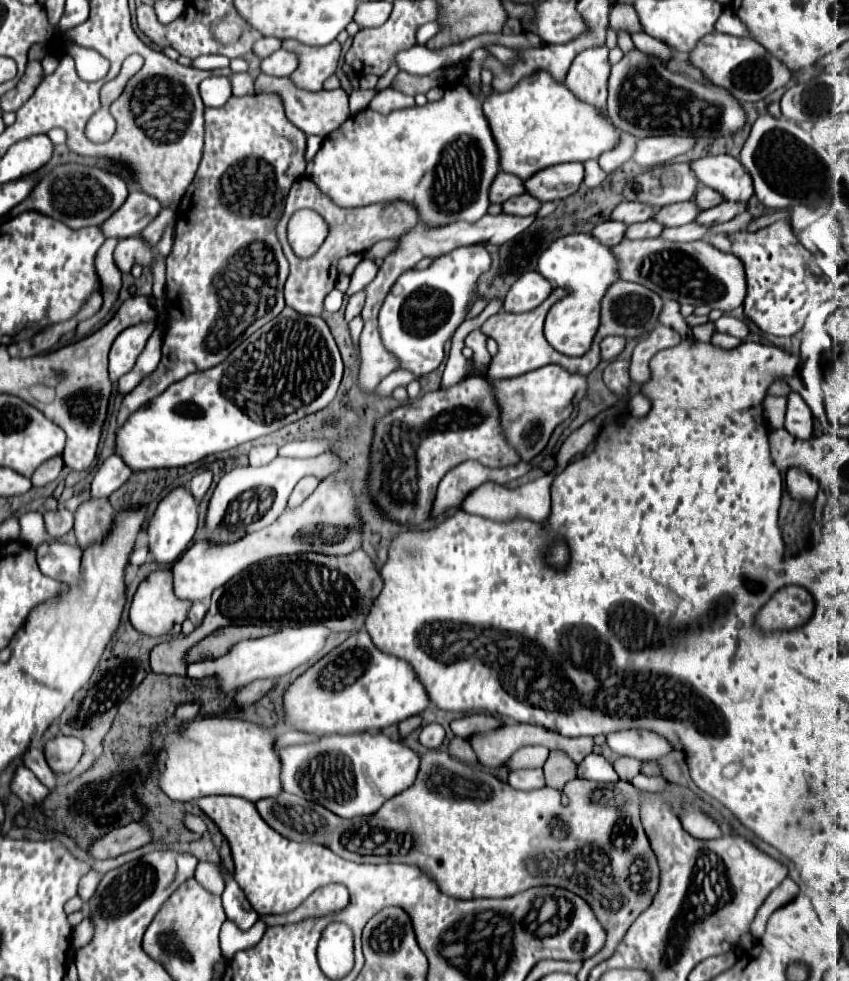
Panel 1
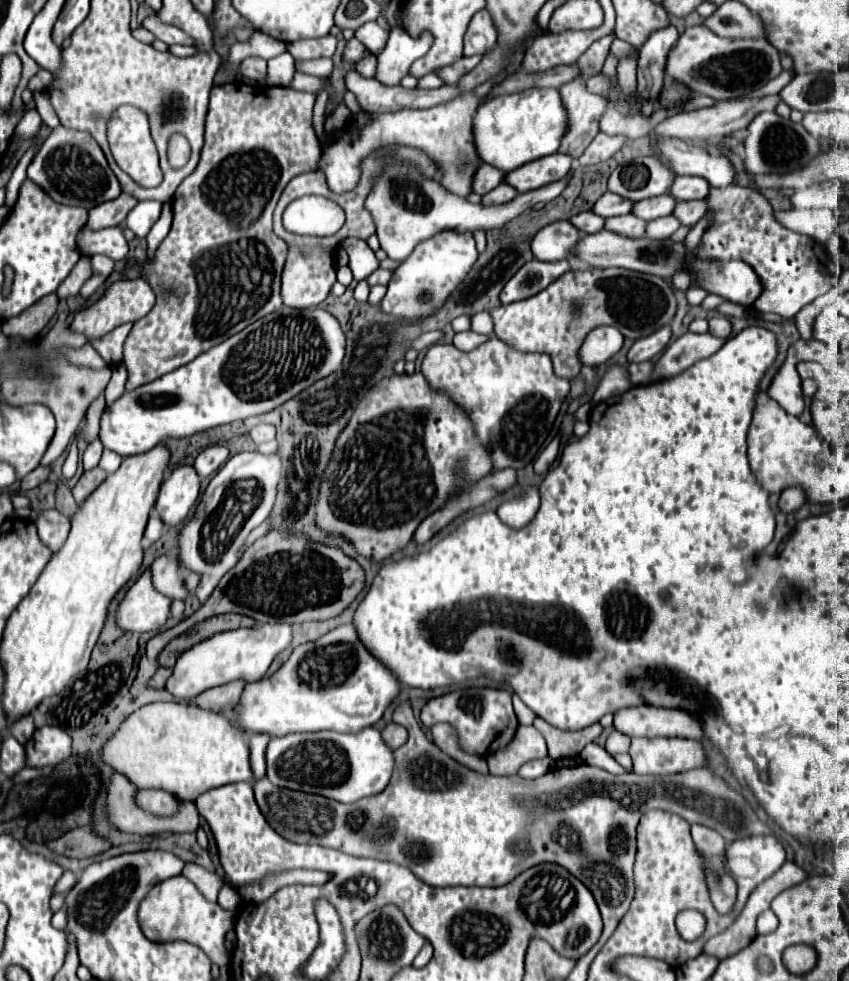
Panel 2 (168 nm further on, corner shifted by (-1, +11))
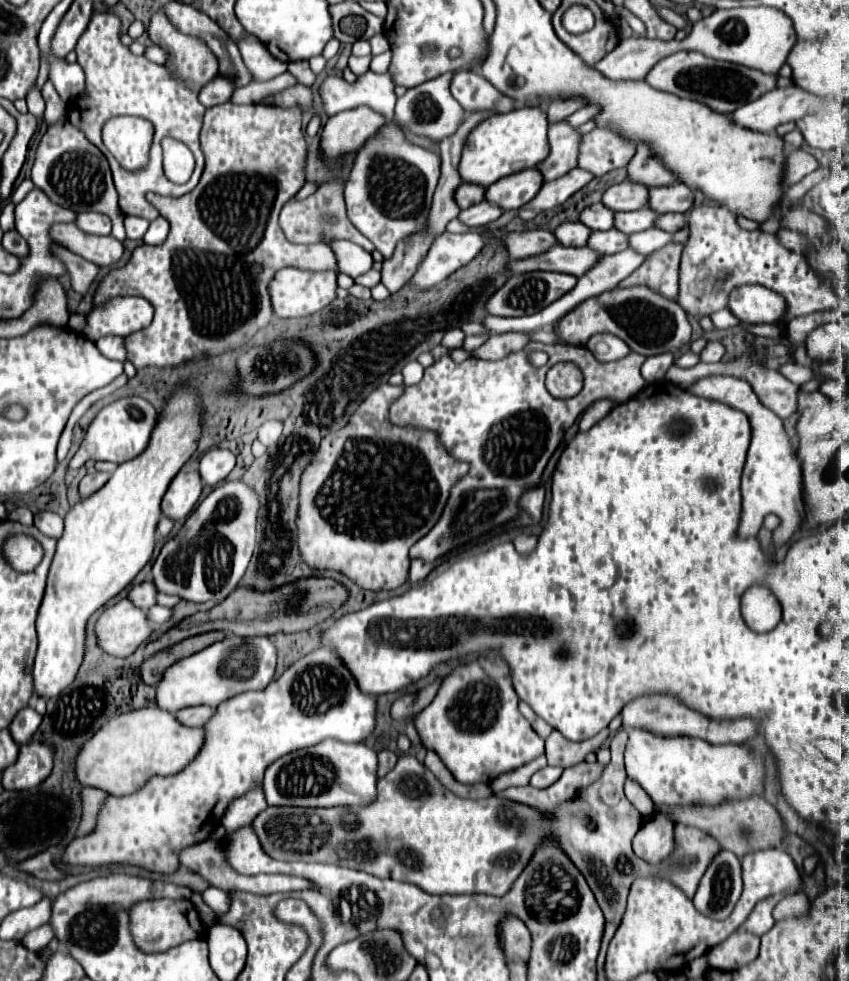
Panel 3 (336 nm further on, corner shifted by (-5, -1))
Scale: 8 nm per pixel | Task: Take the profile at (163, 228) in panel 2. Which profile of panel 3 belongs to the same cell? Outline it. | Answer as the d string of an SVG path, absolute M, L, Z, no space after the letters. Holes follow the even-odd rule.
M157 217L157 219L149 225L143 243L147 243L147 245L159 245L159 243L165 241L167 233L169 233L169 223L167 223L163 217Z

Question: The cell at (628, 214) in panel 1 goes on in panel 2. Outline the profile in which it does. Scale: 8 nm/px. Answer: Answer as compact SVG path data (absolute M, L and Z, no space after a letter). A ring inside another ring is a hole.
M607 191L593 207L593 211L601 217L615 217L615 215L627 215L631 213L635 201L629 201L629 199L623 199L621 195L615 195L611 191Z

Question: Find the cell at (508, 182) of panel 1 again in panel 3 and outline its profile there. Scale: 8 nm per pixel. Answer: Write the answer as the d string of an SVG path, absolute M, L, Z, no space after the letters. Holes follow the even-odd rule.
M461 183L457 187L457 205L461 205L461 209L467 209L475 203L481 203L485 199L485 189L473 183Z

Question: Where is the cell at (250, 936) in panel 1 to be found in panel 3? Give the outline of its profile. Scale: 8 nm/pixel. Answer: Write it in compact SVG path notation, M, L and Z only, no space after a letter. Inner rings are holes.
M207 887L203 893L203 901L215 911L215 913L225 913L229 909L229 897L223 889L217 887Z

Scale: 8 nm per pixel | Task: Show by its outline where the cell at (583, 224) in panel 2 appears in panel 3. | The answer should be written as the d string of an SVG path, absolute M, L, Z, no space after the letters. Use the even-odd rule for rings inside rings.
M561 223L553 235L557 237L559 245L565 247L585 247L587 239L591 235L591 229L585 229L585 225L581 223Z

